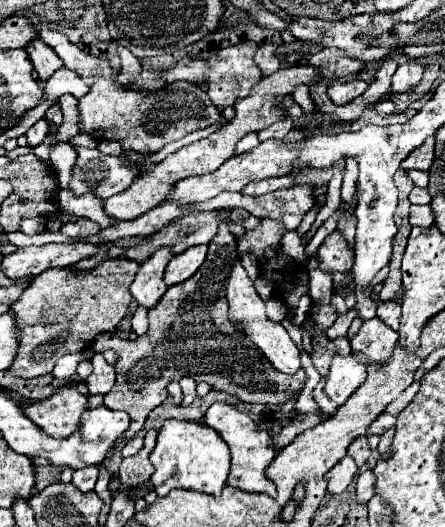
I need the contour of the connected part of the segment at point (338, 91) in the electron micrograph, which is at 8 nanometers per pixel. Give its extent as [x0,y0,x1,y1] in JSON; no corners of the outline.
[328,80,368,104]

